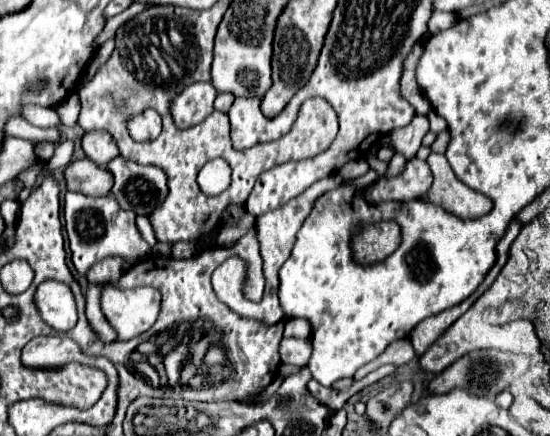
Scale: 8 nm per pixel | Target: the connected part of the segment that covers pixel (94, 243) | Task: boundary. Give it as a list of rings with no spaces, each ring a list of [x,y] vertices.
[[[66,193],[66,203],[64,203],[64,217],[66,217],[66,233],[70,239],[70,249],[72,249],[72,261],[74,267],[80,275],[84,275],[94,263],[106,259],[106,257],[122,257],[128,263],[138,263],[142,261],[148,253],[150,247],[138,233],[134,225],[134,211],[122,209],[114,197],[88,197],[84,193]]]

